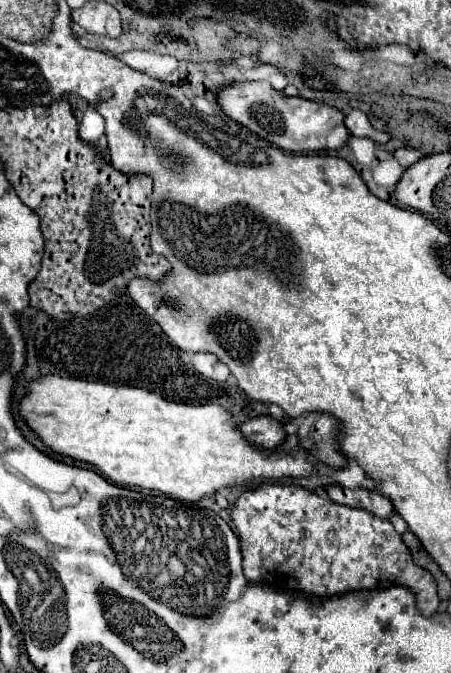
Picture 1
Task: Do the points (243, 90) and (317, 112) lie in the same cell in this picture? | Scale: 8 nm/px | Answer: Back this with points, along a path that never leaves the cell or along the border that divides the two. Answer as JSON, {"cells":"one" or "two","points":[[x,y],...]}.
{"cells":"one","points":[[279,101],[301,125]]}

